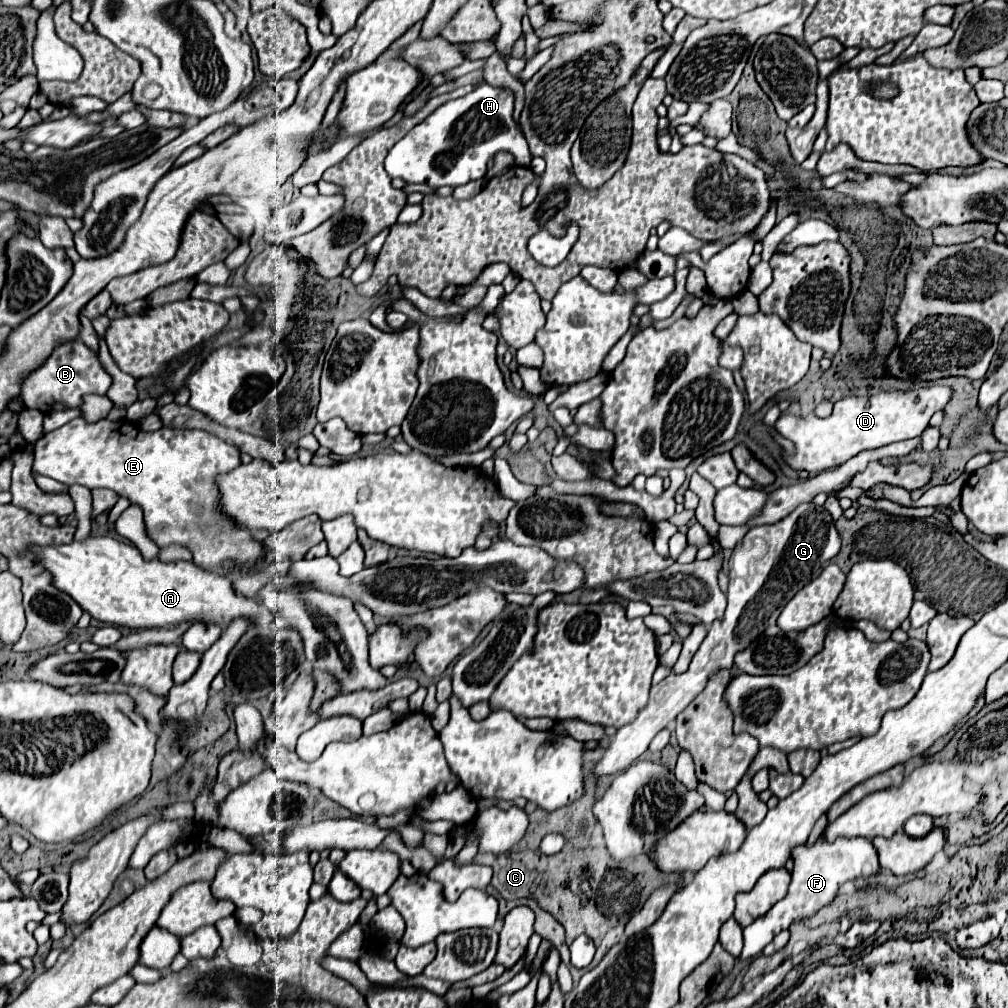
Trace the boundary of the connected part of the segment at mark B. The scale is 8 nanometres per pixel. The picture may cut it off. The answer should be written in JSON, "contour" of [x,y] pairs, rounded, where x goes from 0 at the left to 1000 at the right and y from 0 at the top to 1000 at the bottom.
{"contour":[[[79,335],[73,339],[65,339],[65,343],[58,343],[50,355],[26,379],[22,379],[22,395],[28,405],[36,405],[40,409],[50,407],[67,407],[67,405],[79,405],[85,391],[99,391],[103,393],[107,385],[111,383],[111,373],[103,367],[97,349],[87,345]]]}

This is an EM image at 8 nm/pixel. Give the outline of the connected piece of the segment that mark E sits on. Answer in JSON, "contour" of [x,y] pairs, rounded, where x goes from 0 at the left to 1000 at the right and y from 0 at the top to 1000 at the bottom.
{"contour":[[[73,415],[67,421],[46,429],[36,438],[36,452],[34,452],[34,466],[42,472],[50,472],[65,482],[81,480],[85,484],[109,484],[117,492],[127,494],[135,502],[141,504],[145,512],[145,530],[159,542],[165,544],[169,540],[183,542],[190,548],[190,556],[194,562],[204,565],[218,565],[222,558],[232,558],[232,571],[246,571],[260,563],[260,558],[266,552],[264,542],[252,536],[248,526],[240,526],[230,514],[224,514],[216,504],[216,482],[214,472],[232,466],[238,460],[238,446],[220,438],[220,435],[212,431],[204,431],[200,427],[181,427],[181,425],[165,425],[145,429],[135,421],[125,417],[97,417],[85,419],[83,415]]]}

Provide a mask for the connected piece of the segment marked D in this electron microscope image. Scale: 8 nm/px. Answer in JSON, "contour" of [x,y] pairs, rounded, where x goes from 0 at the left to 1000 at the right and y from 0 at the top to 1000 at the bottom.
{"contour":[[[933,381],[909,387],[875,387],[867,393],[841,393],[827,401],[827,409],[821,415],[812,415],[810,411],[802,411],[798,415],[776,411],[768,425],[790,440],[790,450],[780,452],[788,466],[796,464],[802,468],[815,468],[837,460],[855,446],[913,433],[915,427],[921,425],[925,411],[935,407],[944,393],[944,383]]]}

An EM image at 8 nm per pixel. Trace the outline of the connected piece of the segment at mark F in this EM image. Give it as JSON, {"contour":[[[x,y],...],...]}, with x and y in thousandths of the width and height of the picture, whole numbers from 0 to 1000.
{"contour":[[[813,831],[808,839],[788,841],[786,851],[788,851],[788,861],[786,861],[786,877],[782,887],[774,895],[770,895],[756,911],[750,911],[744,919],[738,921],[738,942],[732,952],[742,952],[752,948],[756,940],[762,935],[766,935],[770,927],[774,927],[774,923],[780,923],[786,915],[794,915],[802,909],[808,909],[812,903],[821,899],[829,891],[831,881],[837,875],[859,871],[857,869],[859,865],[863,865],[865,869],[873,865],[871,843],[867,843],[865,833],[861,831],[843,831],[843,833],[831,831],[827,835],[819,835]]]}

